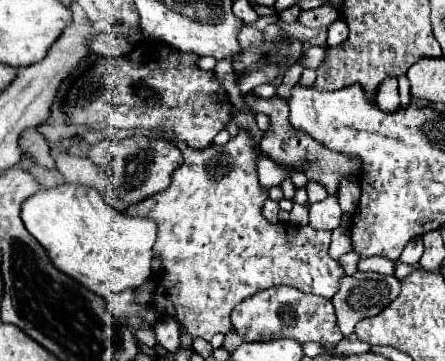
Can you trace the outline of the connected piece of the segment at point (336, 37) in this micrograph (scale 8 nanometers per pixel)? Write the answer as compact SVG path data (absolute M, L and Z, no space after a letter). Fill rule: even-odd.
M339 17L329 29L327 29L327 45L329 47L337 47L337 45L341 45L341 41L347 37L349 33L347 33L347 23Z

